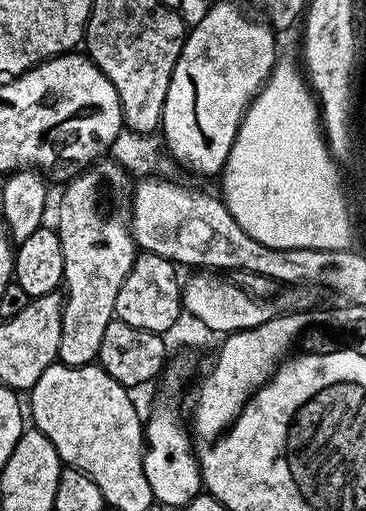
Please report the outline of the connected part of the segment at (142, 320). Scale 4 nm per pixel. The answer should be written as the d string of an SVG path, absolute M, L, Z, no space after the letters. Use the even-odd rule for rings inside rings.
M141 251L136 257L134 266L130 266L130 274L126 274L126 282L122 282L122 290L118 290L118 302L116 303L115 319L127 322L130 326L138 326L138 330L150 330L151 332L163 334L170 329L170 326L174 325L174 320L178 318L182 311L182 276L180 280L180 276L176 272L179 272L177 265L173 264L172 261L162 258L153 252Z

